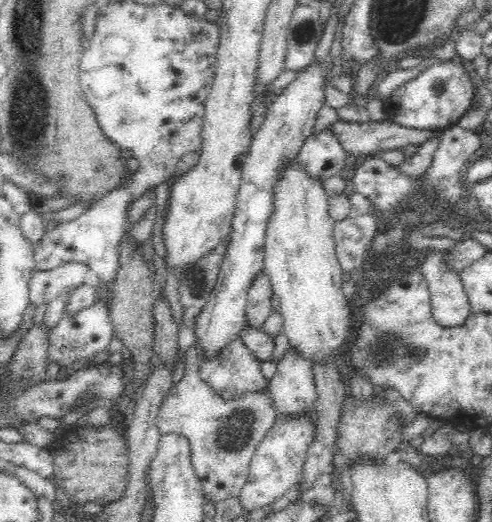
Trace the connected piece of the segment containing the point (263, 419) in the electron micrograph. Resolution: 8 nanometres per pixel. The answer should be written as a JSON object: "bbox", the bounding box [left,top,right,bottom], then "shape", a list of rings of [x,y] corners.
{"bbox":[156,345,278,505],"shape":[[[198,345],[191,346],[186,351],[183,377],[175,385],[171,384],[168,392],[164,395],[156,415],[156,426],[162,434],[179,432],[189,438],[193,468],[205,488],[207,504],[212,505],[221,499],[240,495],[243,486],[247,483],[247,477],[249,477],[253,452],[278,415],[275,400],[269,392],[269,385],[262,390],[245,390],[228,398],[223,398],[219,392],[215,392],[215,388],[211,388],[200,375],[198,352]]]}

